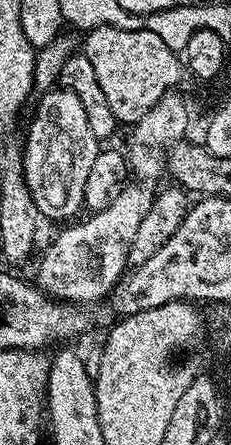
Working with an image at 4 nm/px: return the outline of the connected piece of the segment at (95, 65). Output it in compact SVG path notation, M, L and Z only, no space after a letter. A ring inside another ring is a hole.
M97 25L85 34L84 52L88 63L92 63L92 71L96 74L96 83L108 98L108 107L112 107L112 115L126 127L133 126L140 120L164 94L171 92L174 85L184 77L184 65L179 54L145 27L126 29L122 25Z

